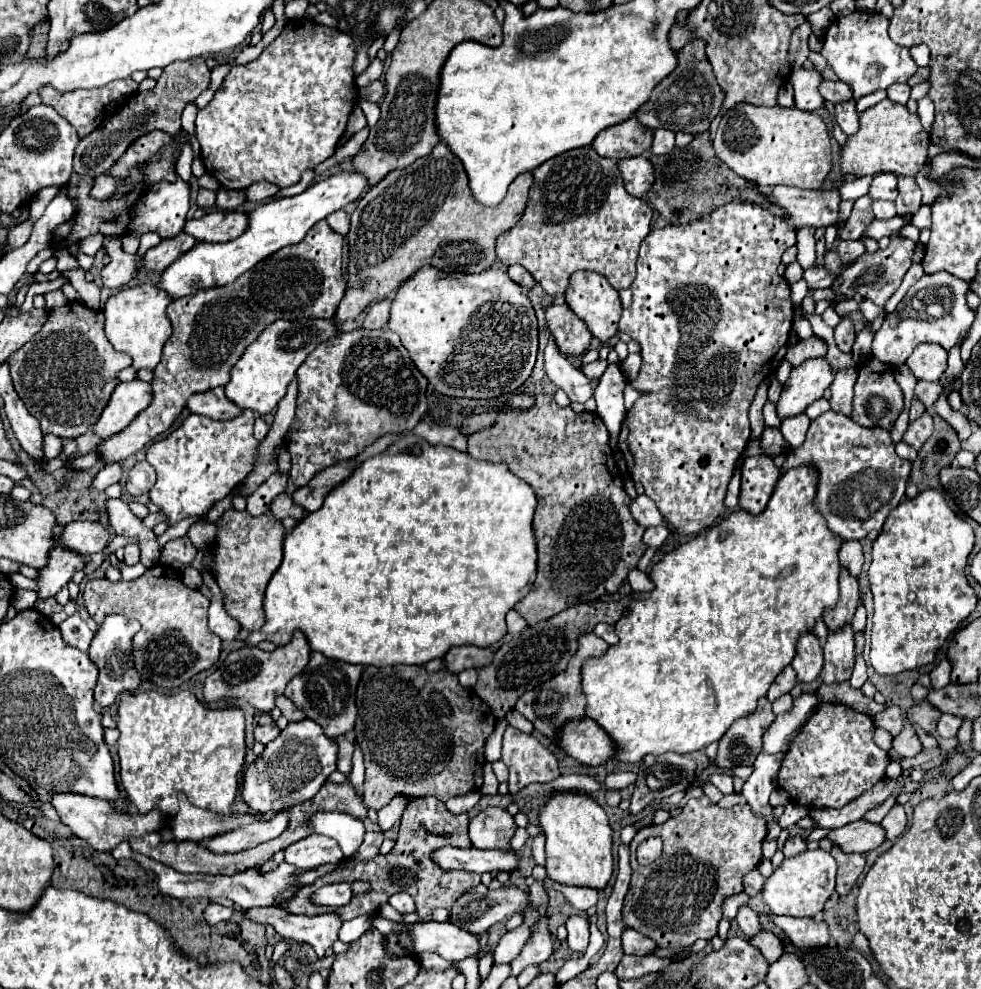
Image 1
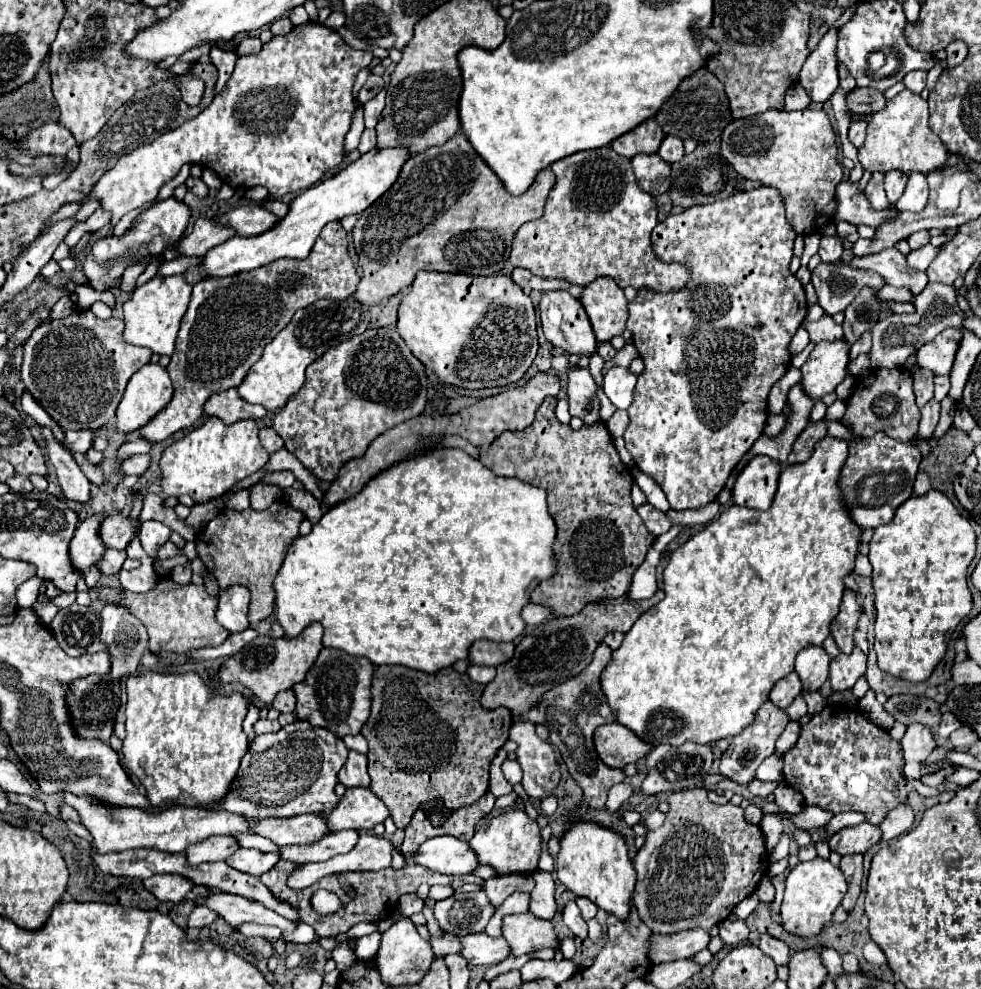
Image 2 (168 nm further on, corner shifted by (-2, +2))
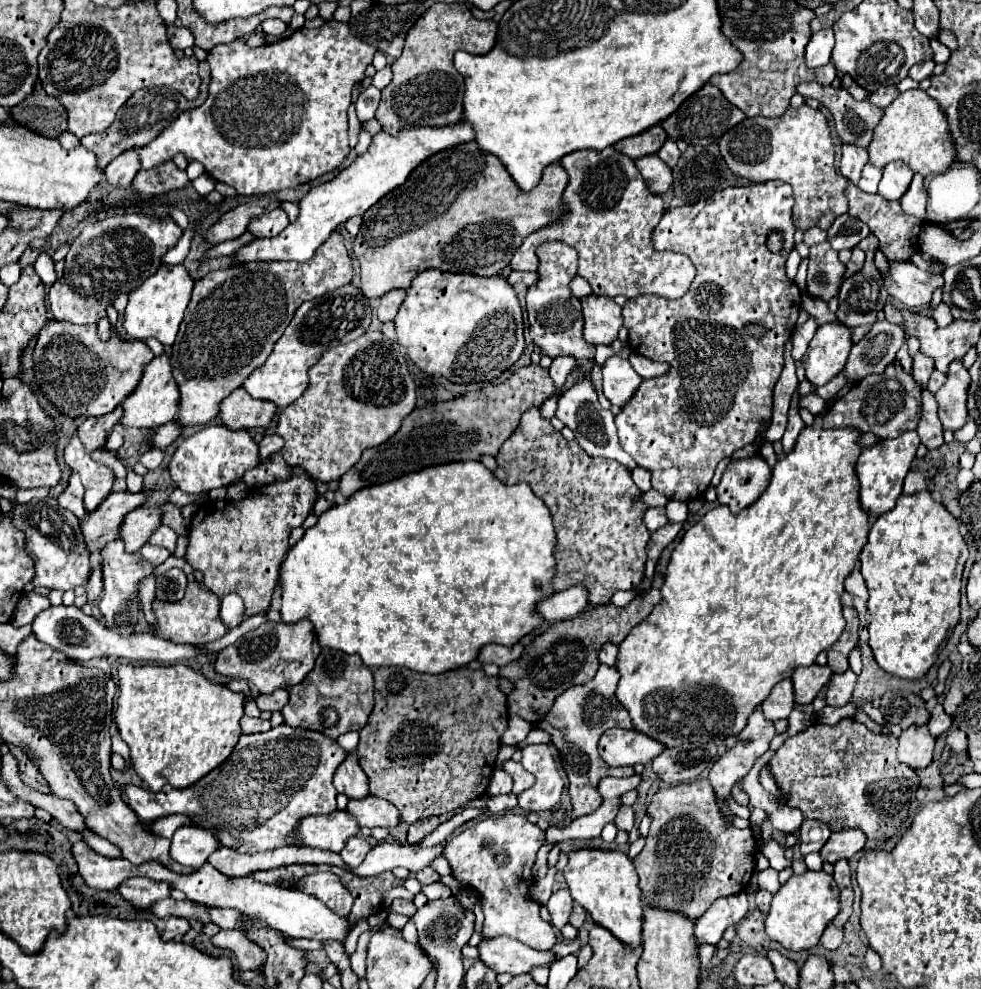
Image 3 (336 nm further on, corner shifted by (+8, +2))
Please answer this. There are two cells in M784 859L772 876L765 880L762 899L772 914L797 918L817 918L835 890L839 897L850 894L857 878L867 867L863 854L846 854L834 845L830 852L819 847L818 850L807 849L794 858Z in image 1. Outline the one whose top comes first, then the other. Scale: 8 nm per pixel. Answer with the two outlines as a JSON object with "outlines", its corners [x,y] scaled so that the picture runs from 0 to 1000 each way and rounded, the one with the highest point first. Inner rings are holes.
{"outlines":[[[[850,855],[846,860],[853,874],[852,883],[852,902],[855,907],[866,904],[871,894],[874,892],[878,882],[884,877],[883,867],[880,863],[862,863],[857,857]]],[[[825,859],[809,866],[799,868],[798,873],[787,886],[780,890],[777,909],[784,921],[790,925],[812,928],[833,928],[852,898],[853,874],[846,861]]]]}

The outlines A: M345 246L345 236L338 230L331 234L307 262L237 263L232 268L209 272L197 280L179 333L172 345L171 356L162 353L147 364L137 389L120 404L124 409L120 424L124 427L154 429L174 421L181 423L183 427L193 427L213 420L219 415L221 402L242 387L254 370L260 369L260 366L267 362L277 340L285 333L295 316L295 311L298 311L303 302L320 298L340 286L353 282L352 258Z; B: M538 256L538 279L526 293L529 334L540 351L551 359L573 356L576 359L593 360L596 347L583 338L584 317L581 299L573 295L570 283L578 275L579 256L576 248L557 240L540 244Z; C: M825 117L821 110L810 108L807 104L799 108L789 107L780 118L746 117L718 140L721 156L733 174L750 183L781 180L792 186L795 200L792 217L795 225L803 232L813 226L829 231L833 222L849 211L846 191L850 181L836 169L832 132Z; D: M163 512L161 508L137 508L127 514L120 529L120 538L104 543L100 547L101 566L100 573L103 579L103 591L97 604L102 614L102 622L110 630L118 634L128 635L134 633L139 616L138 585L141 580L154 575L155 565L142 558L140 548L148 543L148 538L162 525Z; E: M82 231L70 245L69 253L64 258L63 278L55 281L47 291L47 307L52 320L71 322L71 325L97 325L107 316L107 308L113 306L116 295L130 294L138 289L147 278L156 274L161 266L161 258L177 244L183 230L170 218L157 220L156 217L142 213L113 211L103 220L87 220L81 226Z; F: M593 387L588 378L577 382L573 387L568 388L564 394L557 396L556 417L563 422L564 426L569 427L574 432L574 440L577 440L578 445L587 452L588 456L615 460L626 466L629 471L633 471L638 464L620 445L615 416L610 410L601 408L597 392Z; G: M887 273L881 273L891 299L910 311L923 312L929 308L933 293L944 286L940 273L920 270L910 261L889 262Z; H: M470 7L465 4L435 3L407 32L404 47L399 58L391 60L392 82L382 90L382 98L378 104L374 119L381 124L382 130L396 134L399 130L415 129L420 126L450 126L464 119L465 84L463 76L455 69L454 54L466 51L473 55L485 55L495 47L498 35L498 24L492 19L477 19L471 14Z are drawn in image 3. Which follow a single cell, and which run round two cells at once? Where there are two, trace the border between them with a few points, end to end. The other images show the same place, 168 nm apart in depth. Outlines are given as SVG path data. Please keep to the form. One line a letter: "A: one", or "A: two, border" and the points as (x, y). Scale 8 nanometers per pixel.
A: two, border (170, 357), (171, 374), (177, 383), (180, 393), (178, 411), (175, 416), (176, 420)
B: one
C: one
D: two, border (120, 536), (127, 550), (138, 552)
E: one
F: one
G: one
H: one

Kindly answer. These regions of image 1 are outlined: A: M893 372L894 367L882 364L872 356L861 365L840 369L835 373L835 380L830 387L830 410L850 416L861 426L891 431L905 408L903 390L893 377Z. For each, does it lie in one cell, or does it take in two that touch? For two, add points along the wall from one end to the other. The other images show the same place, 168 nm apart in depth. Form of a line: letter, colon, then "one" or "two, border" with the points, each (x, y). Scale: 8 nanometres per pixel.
A: two, border (857, 366), (853, 391), (850, 415)

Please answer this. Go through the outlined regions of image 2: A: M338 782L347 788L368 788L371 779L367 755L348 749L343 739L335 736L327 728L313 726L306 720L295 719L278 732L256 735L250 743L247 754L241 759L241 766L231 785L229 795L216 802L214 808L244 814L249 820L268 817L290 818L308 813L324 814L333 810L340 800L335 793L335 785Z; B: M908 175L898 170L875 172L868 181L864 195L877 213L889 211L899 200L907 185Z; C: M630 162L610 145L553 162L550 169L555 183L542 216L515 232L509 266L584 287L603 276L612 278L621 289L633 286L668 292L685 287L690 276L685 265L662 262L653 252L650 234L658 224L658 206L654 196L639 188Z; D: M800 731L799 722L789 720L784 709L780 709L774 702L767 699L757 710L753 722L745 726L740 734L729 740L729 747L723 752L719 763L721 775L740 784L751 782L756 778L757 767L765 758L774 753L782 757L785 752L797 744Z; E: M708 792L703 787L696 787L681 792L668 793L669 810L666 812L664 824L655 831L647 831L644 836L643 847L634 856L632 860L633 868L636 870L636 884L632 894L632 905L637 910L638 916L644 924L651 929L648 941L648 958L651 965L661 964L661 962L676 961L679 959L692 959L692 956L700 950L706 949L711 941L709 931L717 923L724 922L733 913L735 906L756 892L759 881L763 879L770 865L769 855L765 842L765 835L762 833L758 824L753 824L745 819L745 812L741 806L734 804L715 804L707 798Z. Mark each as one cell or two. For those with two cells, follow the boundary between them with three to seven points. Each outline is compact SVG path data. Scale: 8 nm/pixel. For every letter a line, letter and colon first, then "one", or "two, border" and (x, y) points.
A: two, border (348, 749), (347, 757), (337, 773), (338, 781)
B: two, border (884, 173), (883, 189), (886, 199), (893, 205)
C: one
D: two, border (790, 721), (784, 726), (774, 743), (774, 752)
E: two, border (708, 932), (701, 928), (691, 928), (672, 933), (652, 933)

